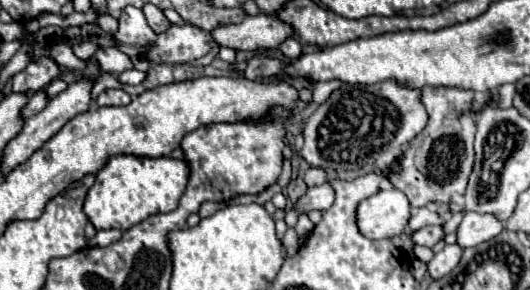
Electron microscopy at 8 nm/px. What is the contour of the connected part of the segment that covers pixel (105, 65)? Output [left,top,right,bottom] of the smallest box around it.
[94,48,134,74]

